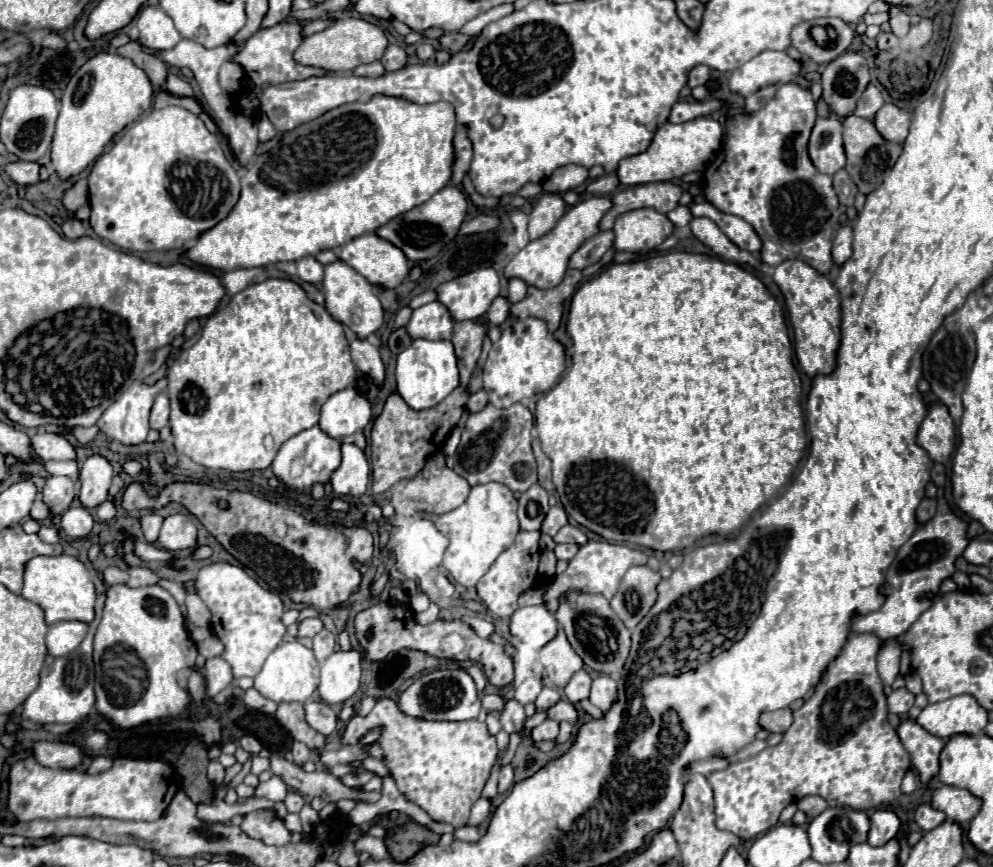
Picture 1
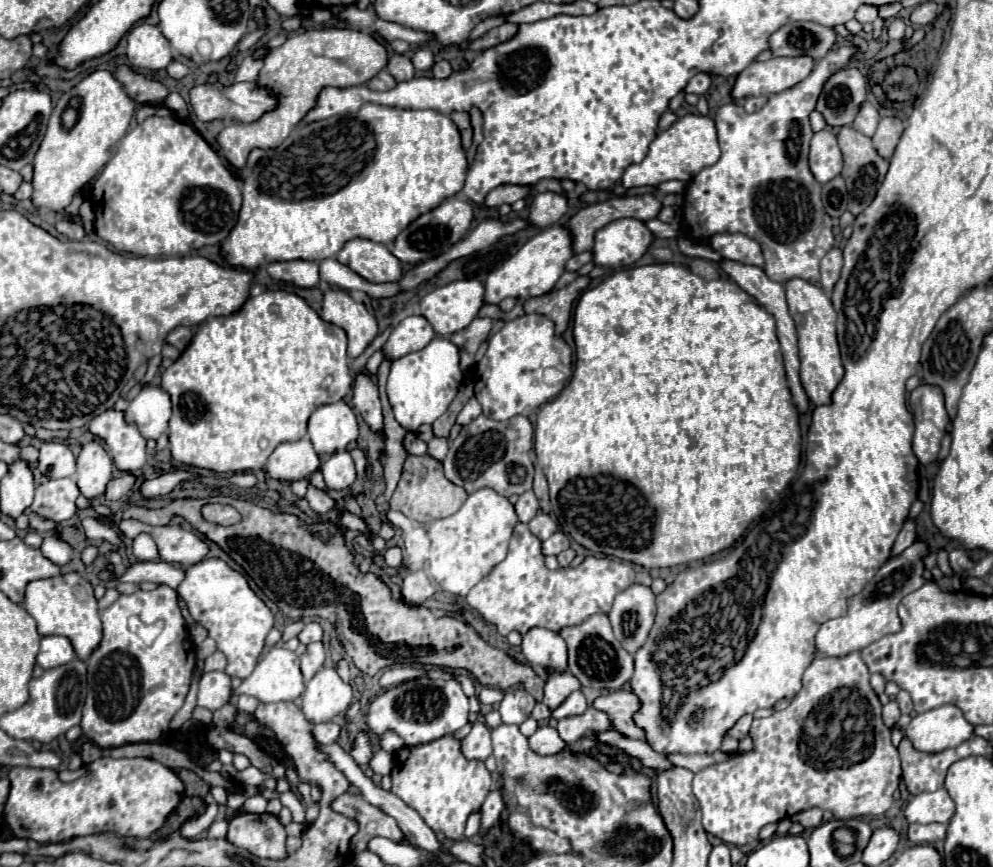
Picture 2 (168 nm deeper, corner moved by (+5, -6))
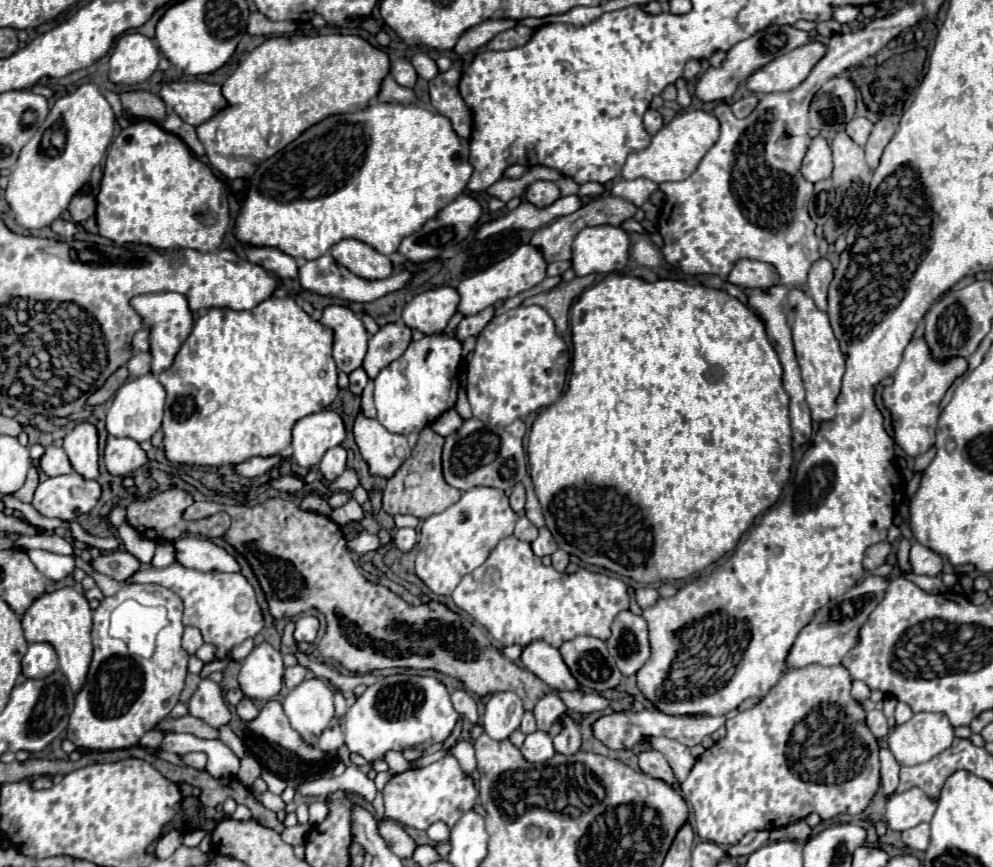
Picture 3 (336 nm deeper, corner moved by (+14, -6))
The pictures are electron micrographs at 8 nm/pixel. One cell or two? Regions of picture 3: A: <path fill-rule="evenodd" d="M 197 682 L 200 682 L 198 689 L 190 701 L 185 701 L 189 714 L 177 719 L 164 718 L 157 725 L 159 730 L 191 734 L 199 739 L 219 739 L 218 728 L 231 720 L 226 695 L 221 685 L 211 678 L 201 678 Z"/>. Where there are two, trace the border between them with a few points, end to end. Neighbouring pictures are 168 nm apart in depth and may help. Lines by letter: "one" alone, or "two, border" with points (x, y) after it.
A: two, border (189, 714), (197, 716), (217, 729)

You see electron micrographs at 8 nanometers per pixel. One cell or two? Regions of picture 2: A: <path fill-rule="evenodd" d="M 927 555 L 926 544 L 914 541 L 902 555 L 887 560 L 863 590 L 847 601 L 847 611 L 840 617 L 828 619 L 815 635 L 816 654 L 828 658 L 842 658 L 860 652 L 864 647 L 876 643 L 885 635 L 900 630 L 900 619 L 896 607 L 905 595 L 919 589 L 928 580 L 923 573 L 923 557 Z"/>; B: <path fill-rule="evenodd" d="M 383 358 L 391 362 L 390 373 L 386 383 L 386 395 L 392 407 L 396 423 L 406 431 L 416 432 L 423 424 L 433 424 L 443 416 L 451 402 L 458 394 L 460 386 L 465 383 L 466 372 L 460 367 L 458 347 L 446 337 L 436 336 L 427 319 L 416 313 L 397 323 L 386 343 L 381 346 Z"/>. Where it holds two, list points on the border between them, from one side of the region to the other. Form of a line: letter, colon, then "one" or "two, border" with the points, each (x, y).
A: one
B: two, border (436, 337), (432, 338), (420, 349), (414, 350), (391, 362)

